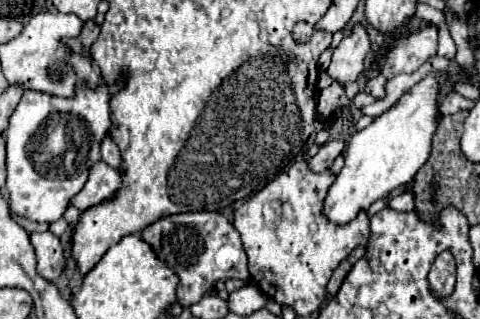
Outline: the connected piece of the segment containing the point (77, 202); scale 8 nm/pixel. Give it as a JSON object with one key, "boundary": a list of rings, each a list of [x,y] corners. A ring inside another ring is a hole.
{"boundary":[[[103,160],[97,162],[93,168],[91,168],[91,174],[89,174],[89,180],[87,184],[83,186],[83,190],[71,200],[73,206],[77,206],[81,212],[91,208],[91,206],[97,206],[99,202],[107,202],[111,198],[115,198],[115,194],[123,188],[123,182],[121,182],[121,174],[117,170],[113,170],[111,166],[107,166]]]}

